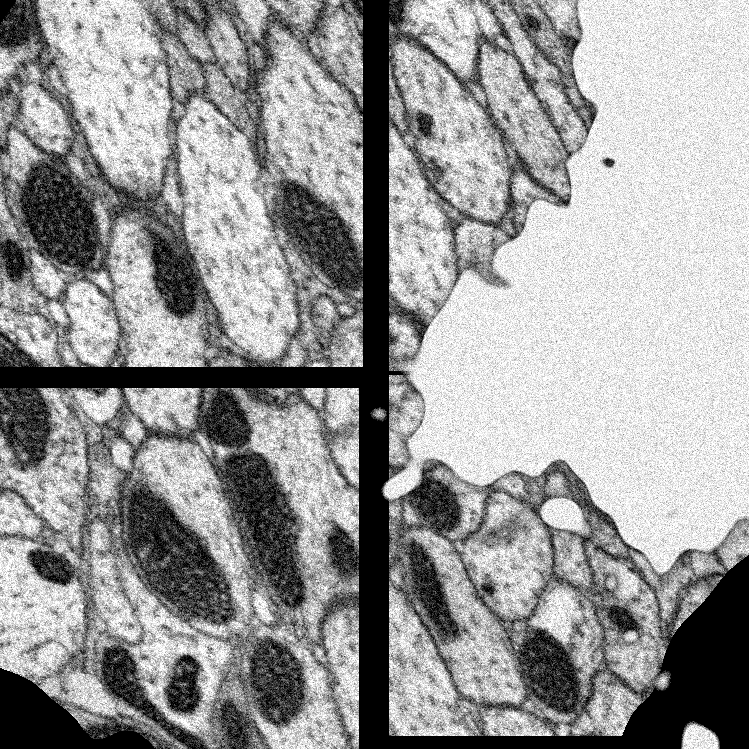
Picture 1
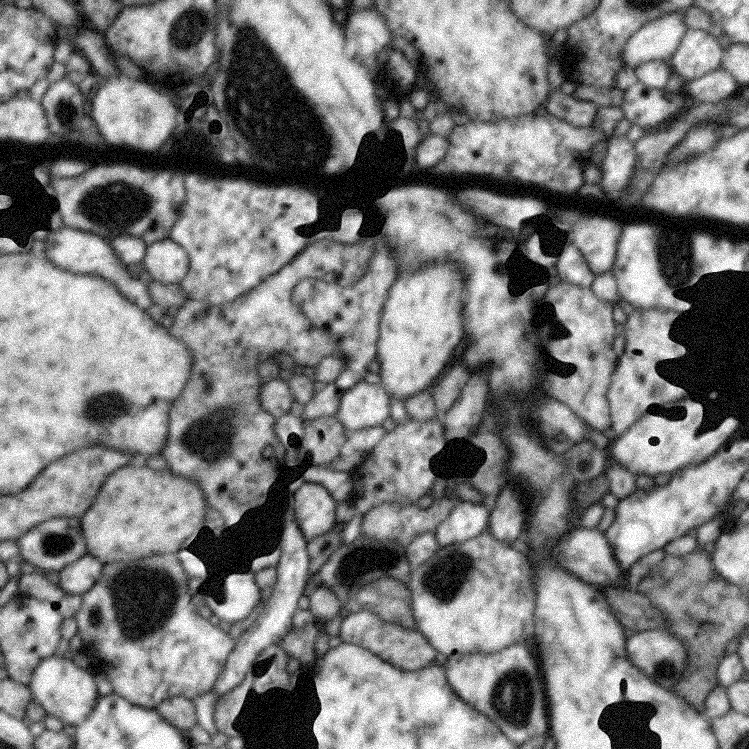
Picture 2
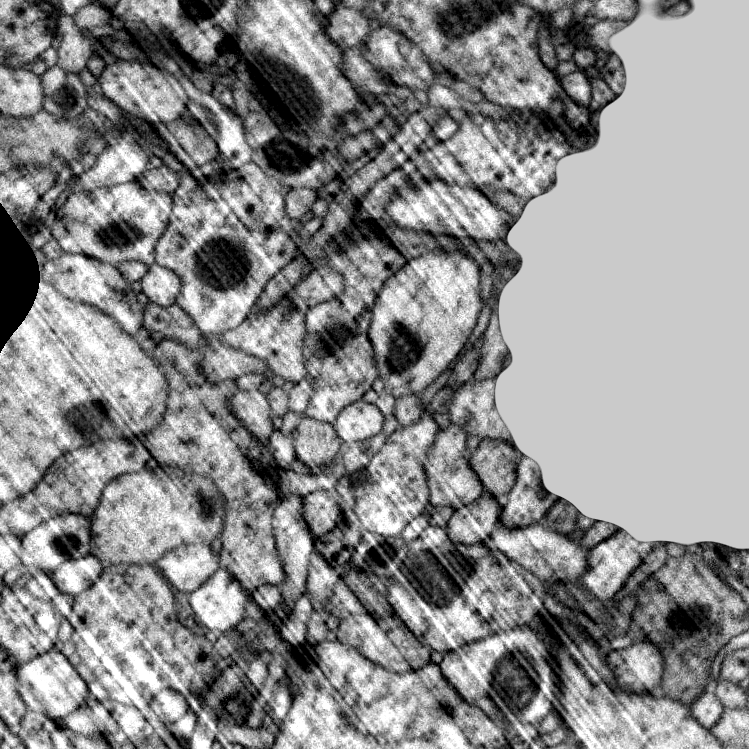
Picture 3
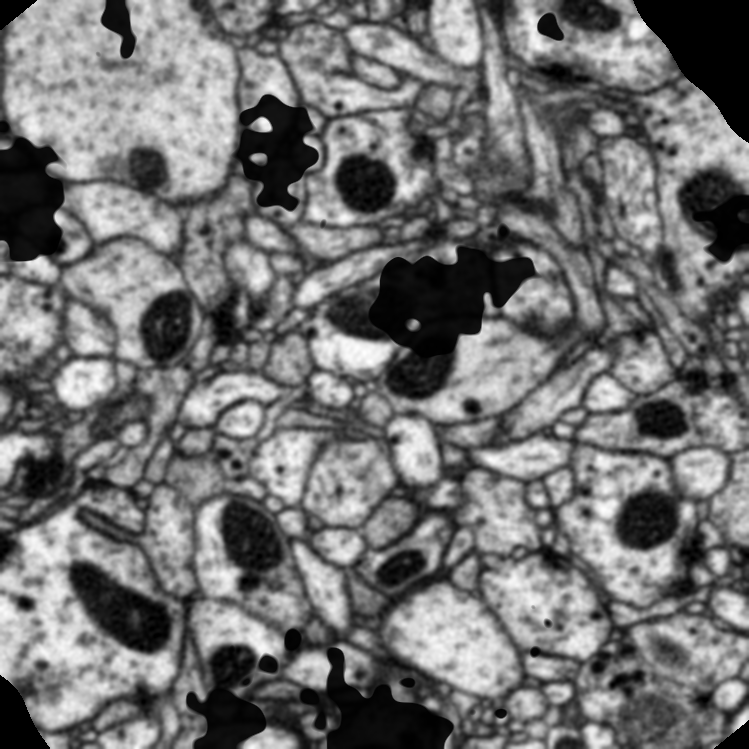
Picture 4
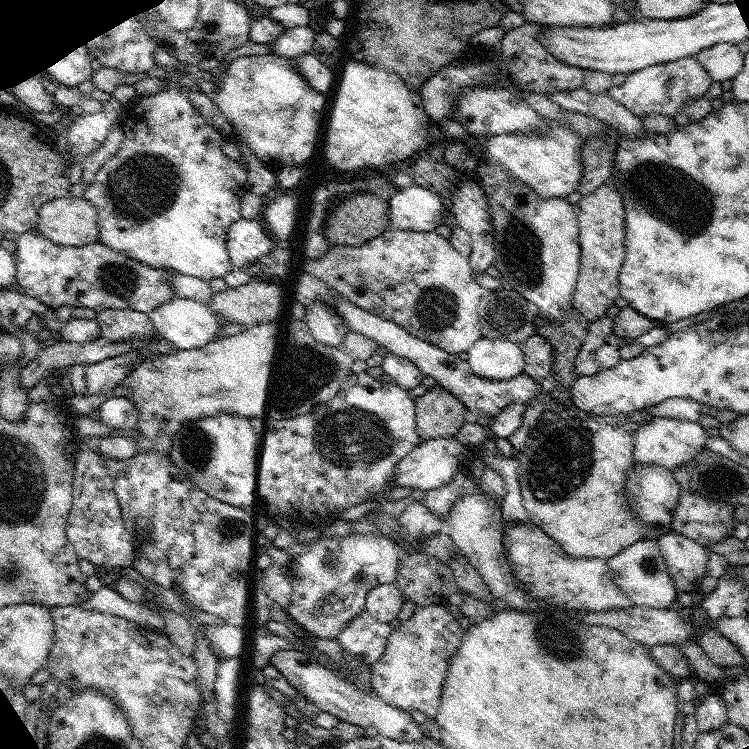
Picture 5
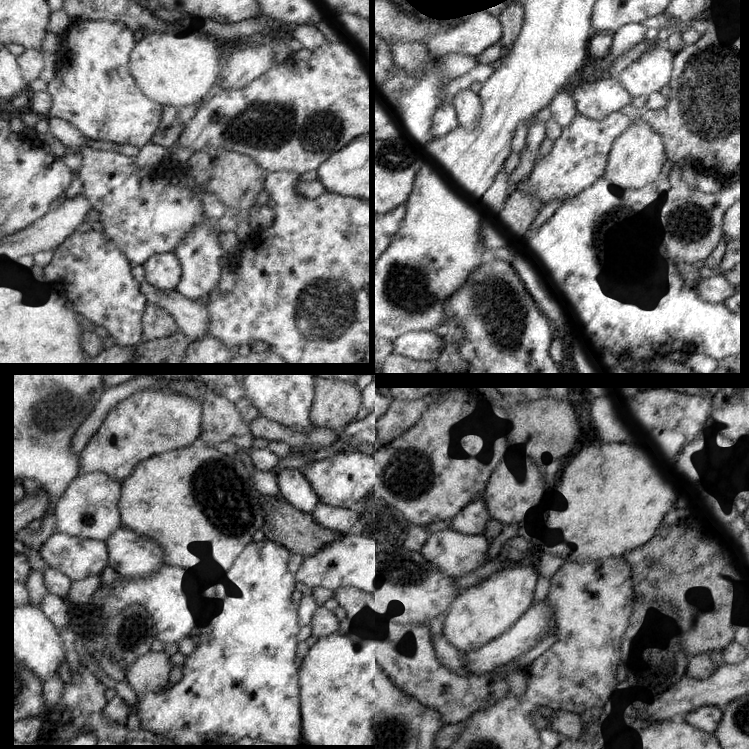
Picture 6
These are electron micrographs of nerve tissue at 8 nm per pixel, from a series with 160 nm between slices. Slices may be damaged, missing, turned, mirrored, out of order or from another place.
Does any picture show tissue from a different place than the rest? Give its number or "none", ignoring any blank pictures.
1

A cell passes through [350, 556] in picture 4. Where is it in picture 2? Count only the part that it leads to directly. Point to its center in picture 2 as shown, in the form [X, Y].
[468, 520]

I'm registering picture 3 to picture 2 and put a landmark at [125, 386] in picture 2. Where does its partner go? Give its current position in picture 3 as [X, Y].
[123, 396]

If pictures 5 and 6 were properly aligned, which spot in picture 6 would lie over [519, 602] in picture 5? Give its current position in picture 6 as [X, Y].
[122, 396]

